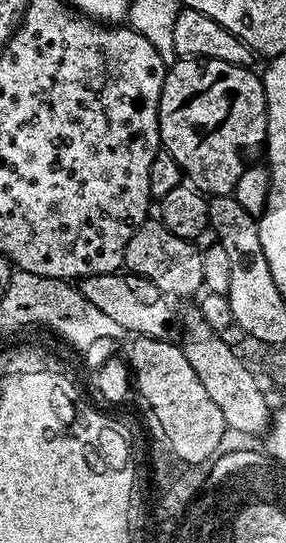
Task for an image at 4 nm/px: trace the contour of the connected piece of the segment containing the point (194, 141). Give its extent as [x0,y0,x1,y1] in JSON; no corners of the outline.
[159,58,267,197]

